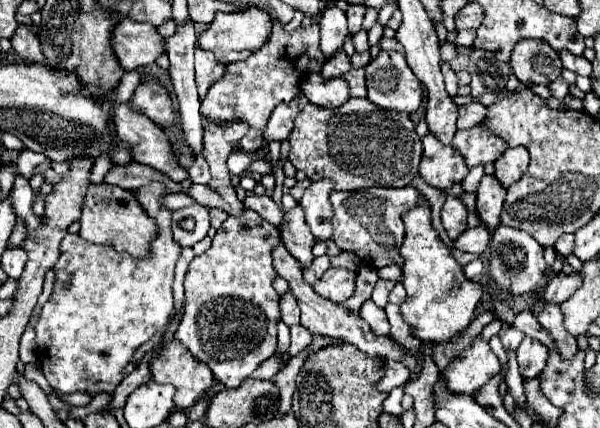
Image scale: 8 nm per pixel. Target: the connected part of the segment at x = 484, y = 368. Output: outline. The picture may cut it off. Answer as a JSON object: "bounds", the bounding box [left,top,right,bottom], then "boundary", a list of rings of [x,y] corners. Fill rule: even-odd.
{"bounds":[442,336,500,396],"boundary":[[[476,336],[468,348],[458,352],[458,356],[442,370],[446,384],[456,394],[472,396],[480,386],[484,386],[492,376],[500,372],[500,362],[490,350],[482,336]]]}

